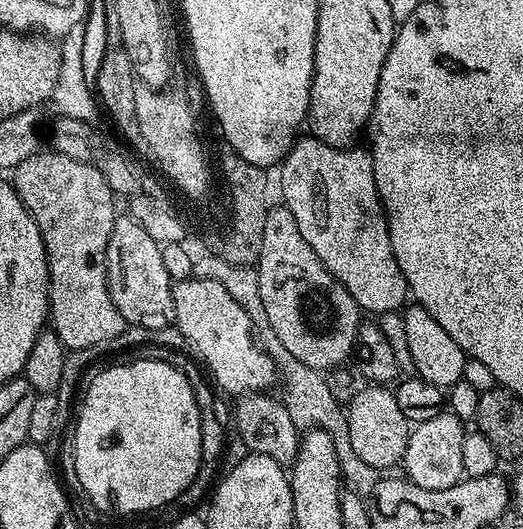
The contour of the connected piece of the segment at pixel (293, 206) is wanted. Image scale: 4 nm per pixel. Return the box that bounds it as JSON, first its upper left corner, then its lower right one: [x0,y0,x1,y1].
[278,136,410,316]

